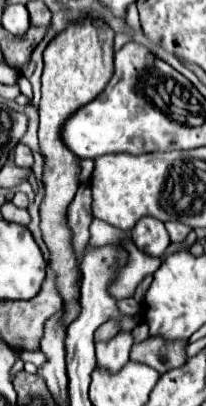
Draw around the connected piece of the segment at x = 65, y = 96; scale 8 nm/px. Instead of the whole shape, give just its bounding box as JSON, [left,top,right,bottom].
[39,21,113,327]

